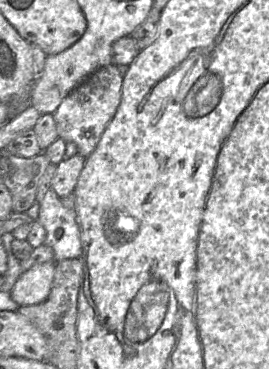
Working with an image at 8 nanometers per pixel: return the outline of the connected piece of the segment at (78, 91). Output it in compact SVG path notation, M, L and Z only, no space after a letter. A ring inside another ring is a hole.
M114 64L104 66L71 91L52 114L58 138L76 144L78 154L87 158L95 150L107 125L119 106L124 77Z

